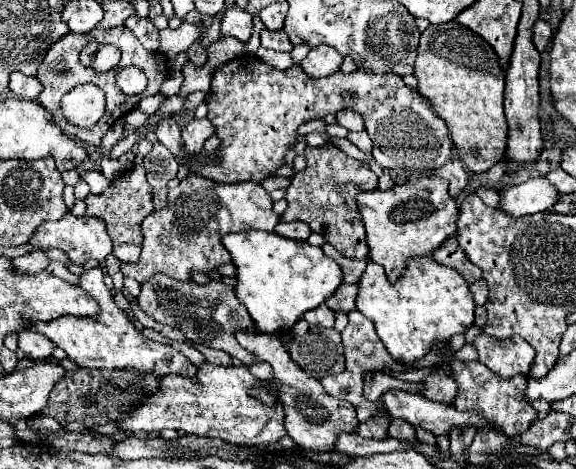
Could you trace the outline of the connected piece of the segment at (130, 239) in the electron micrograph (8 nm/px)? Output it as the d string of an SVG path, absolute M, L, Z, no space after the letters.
M133 167L125 169L119 177L111 181L111 185L99 193L99 195L87 195L87 215L95 215L105 219L107 223L107 233L113 241L113 253L117 255L119 261L135 263L141 253L141 223L143 219L153 211L153 201L151 201L151 191L153 187L145 179L145 169L143 167Z

